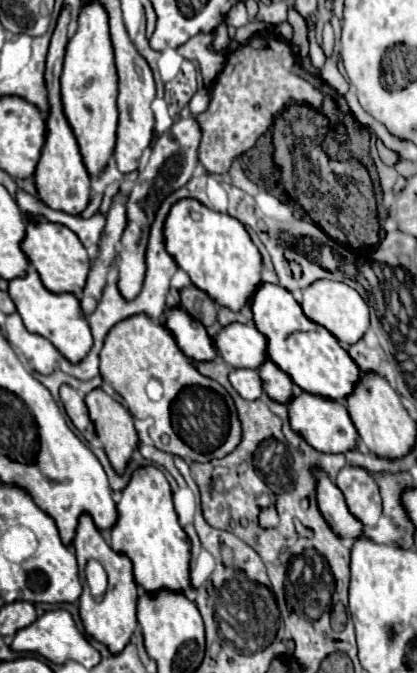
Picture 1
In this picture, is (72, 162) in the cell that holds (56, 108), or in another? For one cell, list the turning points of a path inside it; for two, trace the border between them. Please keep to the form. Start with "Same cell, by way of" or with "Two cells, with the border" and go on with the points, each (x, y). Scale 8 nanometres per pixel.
Same cell, by way of (66, 149)

